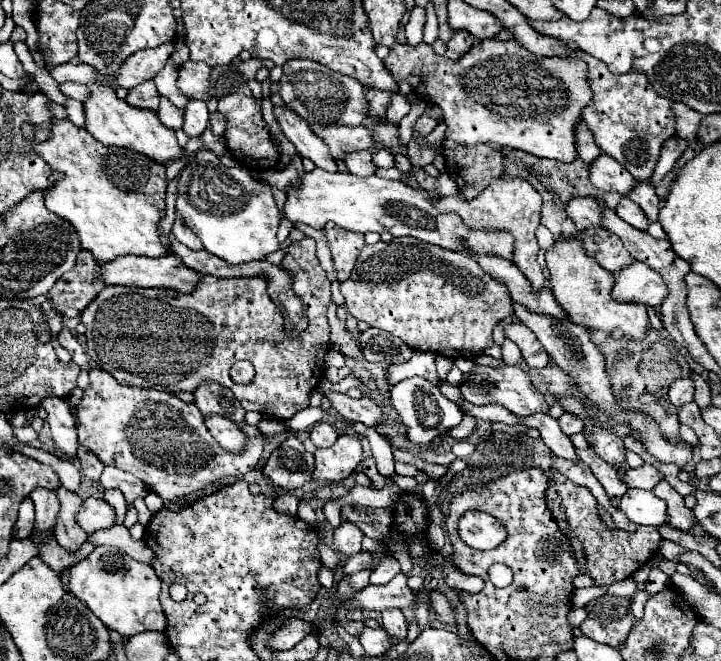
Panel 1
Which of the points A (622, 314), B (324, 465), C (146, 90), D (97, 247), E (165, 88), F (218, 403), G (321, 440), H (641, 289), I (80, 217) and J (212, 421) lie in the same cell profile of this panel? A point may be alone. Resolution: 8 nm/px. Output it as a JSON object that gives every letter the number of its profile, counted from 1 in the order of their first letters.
{"A":1,"B":2,"C":3,"D":4,"E":5,"F":6,"G":7,"H":8,"I":4,"J":9}

